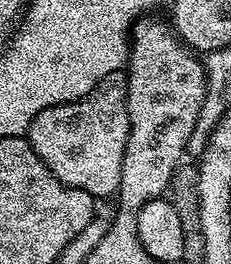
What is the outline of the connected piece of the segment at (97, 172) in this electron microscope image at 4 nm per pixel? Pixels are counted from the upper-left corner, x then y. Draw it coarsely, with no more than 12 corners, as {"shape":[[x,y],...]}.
{"shape":[[124,71],[51,106],[27,133],[67,186],[120,185],[129,133]]}

